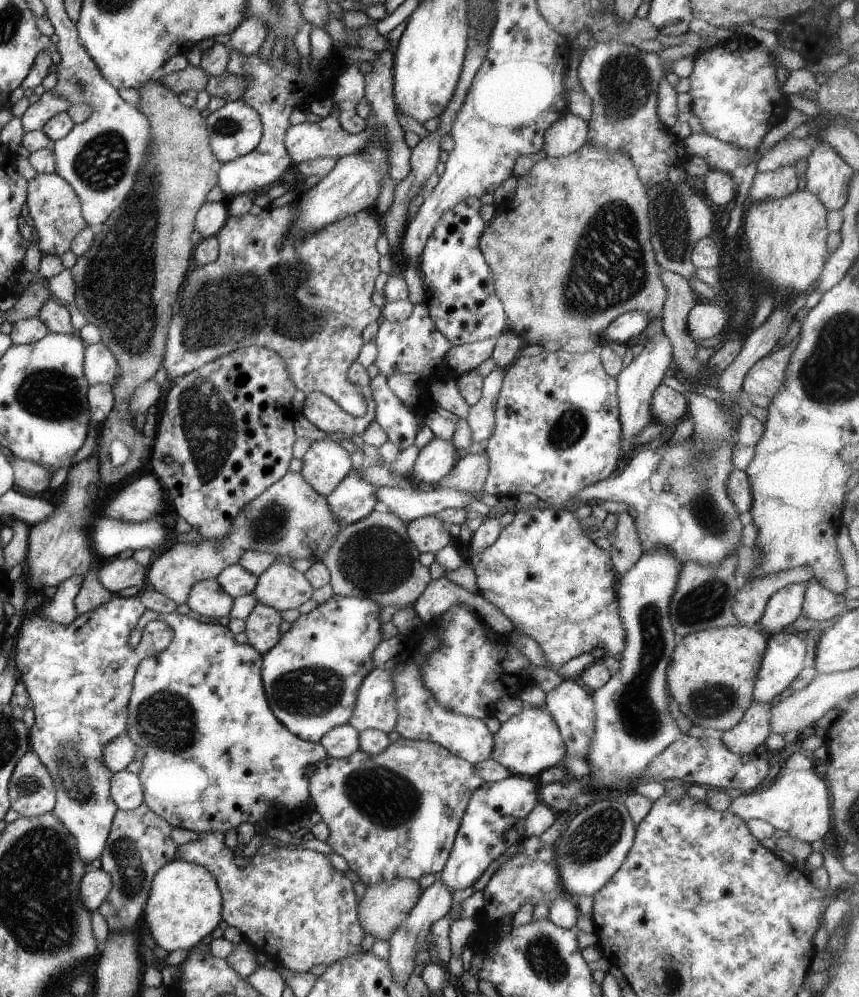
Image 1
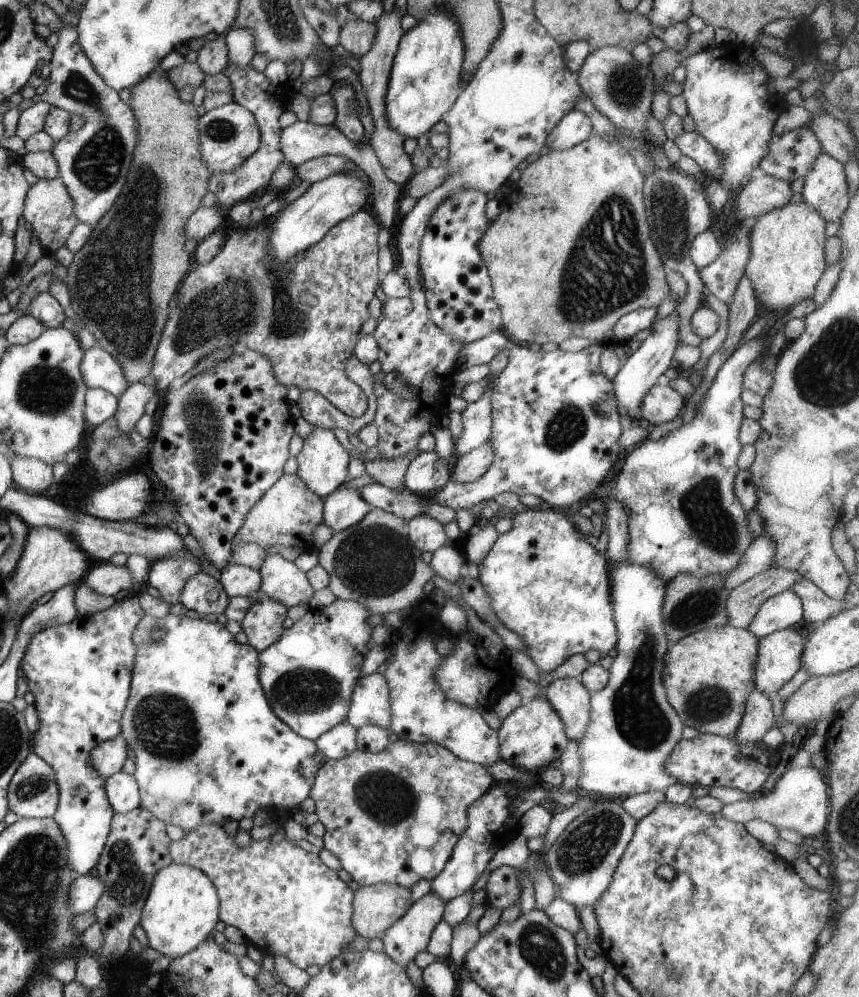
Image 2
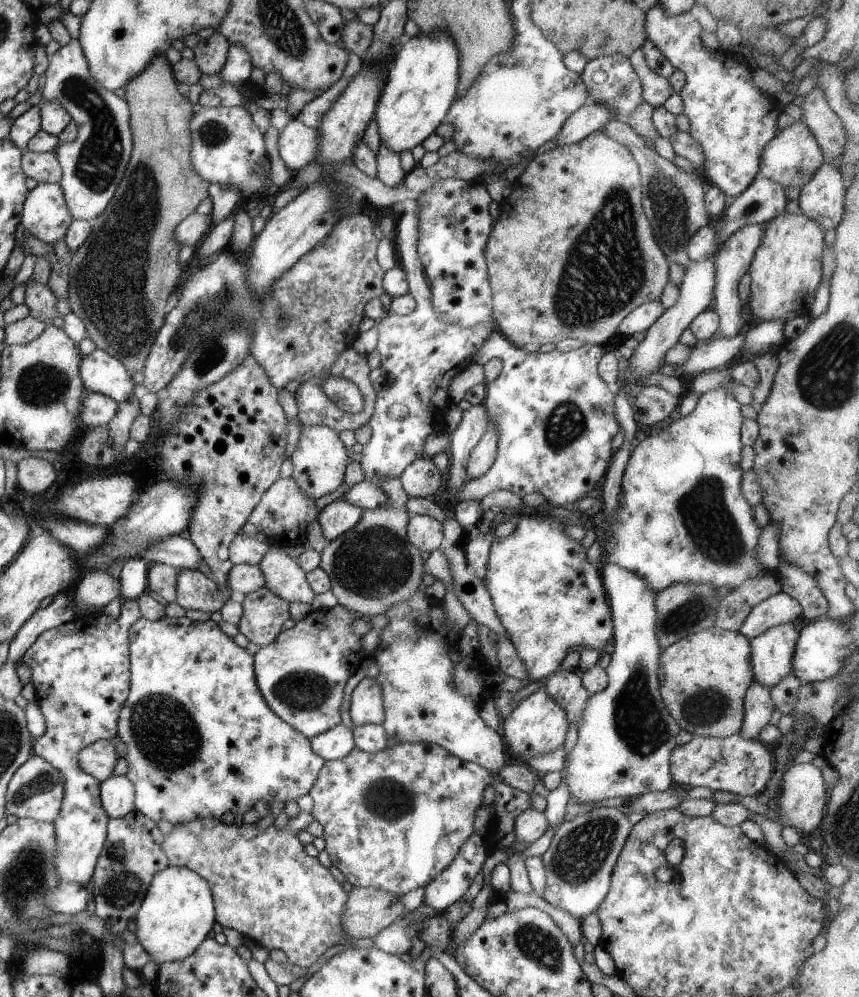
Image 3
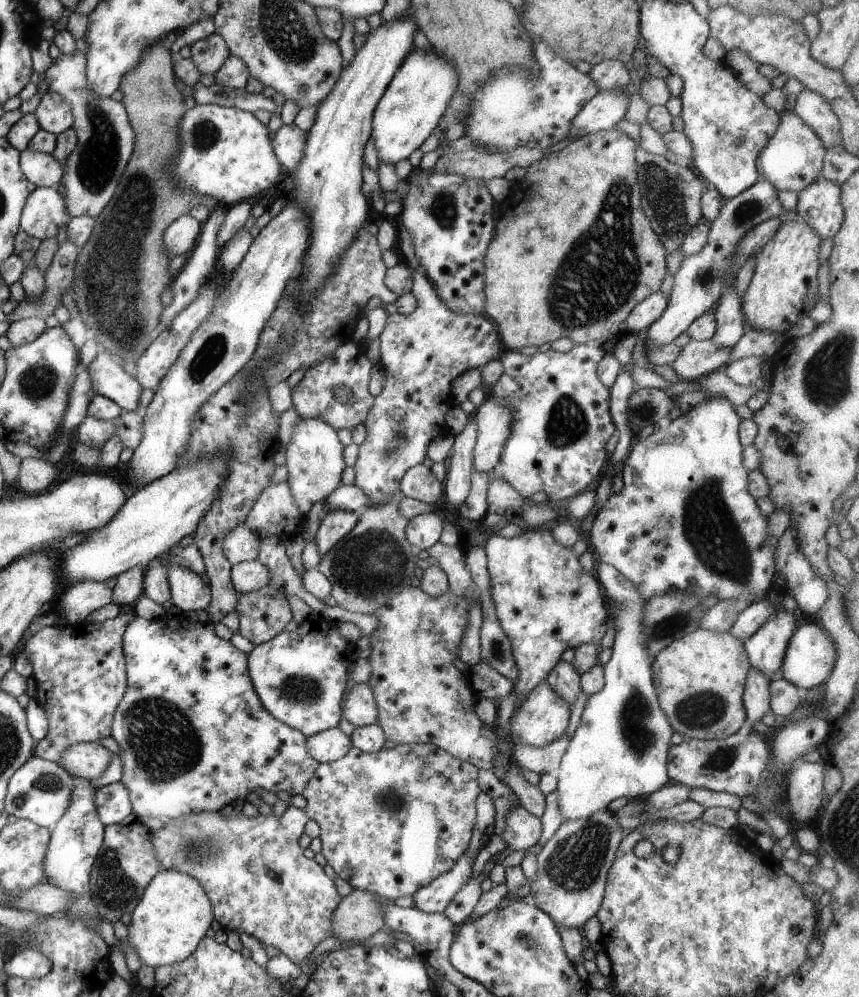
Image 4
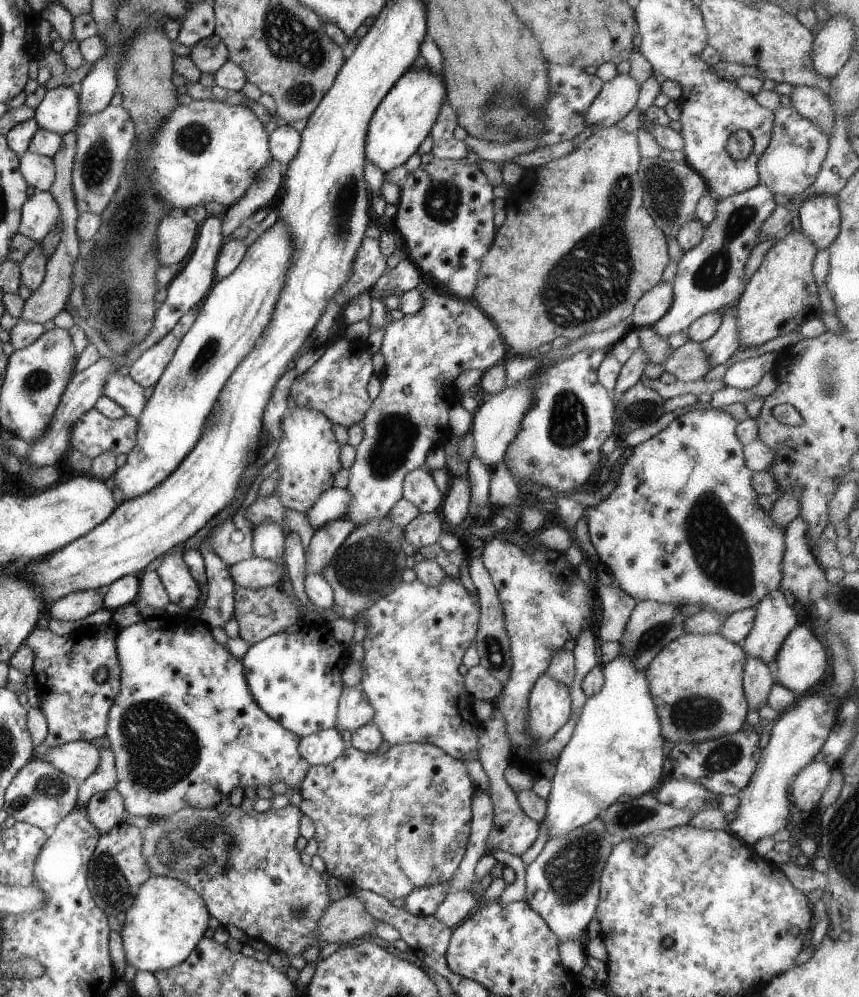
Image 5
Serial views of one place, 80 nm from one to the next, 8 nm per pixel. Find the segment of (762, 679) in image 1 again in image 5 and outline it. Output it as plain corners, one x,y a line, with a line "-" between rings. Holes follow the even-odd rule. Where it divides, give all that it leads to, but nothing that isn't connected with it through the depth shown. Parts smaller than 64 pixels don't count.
779,588
769,591
756,604
756,615
753,626
747,636
738,644
747,657
764,662
772,668
775,655
779,652
779,647
783,639
797,625
797,616
790,604
787,604

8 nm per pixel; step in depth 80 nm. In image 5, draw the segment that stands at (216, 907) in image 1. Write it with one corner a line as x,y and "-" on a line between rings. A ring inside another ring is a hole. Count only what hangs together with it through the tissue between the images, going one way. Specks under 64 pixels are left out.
151,875
141,883
125,916
119,933
125,964
133,966
137,971
155,973
178,965
189,956
203,937
209,913
204,900
183,881
175,877

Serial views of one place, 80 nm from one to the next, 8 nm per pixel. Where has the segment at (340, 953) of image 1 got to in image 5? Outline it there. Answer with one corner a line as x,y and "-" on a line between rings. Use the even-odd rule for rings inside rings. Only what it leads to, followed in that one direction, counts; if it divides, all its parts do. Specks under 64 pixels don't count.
230,804
229,808
224,812
217,812
215,807
200,809
197,807
186,806
172,815
165,817
156,817
155,822
150,827
142,830
142,855
144,862
147,863
151,875
161,875
164,877
175,877
184,882
184,885
189,885
195,893
204,900
204,905
207,907
209,916
214,916
218,922
224,927
227,924
233,924
235,928
239,928
247,937
254,940
261,940
267,944
272,951
284,953
286,956
295,956
302,954
305,948
310,945
317,945
316,942
316,922
320,919
322,912
329,906
331,900
327,897
327,886
321,878
320,873
315,871
311,865
305,866
299,859
299,853
295,847
295,840
300,836
299,823
302,812
299,807
286,805
281,809
269,809
265,812
258,813
253,809
250,812
243,812
239,807
234,807

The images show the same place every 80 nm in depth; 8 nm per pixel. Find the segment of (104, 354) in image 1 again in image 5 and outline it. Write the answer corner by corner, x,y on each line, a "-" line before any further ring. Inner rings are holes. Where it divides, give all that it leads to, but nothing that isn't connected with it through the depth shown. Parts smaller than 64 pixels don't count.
115,371
103,383
102,395
121,406
127,415
137,418
146,403
143,389
129,375
122,376

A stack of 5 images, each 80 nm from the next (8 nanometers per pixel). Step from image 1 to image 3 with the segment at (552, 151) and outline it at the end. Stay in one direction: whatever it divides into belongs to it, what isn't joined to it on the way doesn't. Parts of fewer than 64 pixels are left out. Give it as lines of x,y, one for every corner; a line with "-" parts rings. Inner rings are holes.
585,102
572,112
561,125
559,132
552,138
552,144
570,145
583,140
588,134
597,131
613,117
614,113
600,103

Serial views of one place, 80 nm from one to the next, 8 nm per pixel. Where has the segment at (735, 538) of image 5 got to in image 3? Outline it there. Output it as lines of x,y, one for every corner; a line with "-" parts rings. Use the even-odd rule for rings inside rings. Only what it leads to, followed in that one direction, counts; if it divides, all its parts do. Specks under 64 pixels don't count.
718,386
713,390
701,393
695,408
687,416
681,417
678,420
667,421
662,425
661,431
655,434
655,436
643,433
639,435
639,443
632,447
621,477
620,503
616,507
615,514
609,523
606,522
605,517
602,525
603,531
598,533
602,538
601,544
604,546
605,554
607,554
607,562
637,574
656,593
670,584
680,582
703,583
711,585
714,590
720,586
734,589
746,578
759,576
765,572
754,557
755,545
761,529
757,528
755,520
753,520
753,507
743,498
740,491
740,478
743,472
740,467
740,450
742,449
740,426
742,419
739,403
735,401
735,397
724,386

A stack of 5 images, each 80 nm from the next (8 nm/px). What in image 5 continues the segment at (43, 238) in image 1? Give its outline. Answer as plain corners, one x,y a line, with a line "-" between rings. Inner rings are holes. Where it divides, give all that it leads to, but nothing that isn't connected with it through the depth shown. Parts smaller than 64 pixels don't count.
35,191
22,204
18,232
40,241
59,222
59,207
47,191

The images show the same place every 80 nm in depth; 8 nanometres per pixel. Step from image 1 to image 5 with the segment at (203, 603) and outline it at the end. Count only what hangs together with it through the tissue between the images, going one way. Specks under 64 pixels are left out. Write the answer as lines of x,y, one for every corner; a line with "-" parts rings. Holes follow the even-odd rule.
182,552
165,554
165,559
155,570
168,594
168,602
177,604
185,612
195,608
199,598
198,584
183,562

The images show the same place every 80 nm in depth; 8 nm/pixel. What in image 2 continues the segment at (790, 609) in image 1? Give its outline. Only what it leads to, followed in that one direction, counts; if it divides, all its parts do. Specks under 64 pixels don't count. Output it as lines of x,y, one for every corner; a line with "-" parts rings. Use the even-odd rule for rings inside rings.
791,590
774,594
764,600
746,628
757,638
787,628
802,618
799,597

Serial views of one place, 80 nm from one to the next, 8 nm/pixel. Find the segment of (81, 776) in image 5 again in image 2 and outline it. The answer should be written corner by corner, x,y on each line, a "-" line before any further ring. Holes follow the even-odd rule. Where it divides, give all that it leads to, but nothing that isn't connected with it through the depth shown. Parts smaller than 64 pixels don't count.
119,734
112,739
97,743
90,752
91,764
105,778
122,770
127,758
128,744

